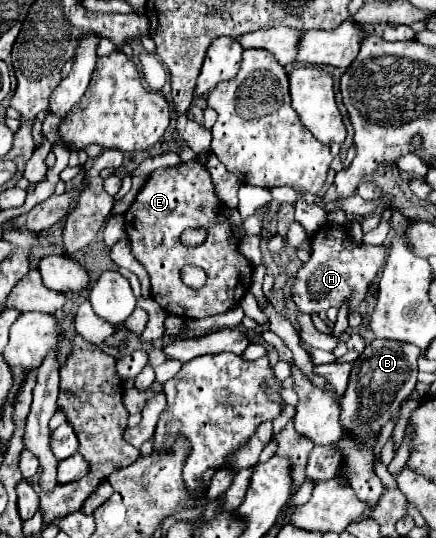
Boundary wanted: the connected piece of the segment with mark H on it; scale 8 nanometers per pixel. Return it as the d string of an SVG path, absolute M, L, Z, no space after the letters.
M324 224L318 230L318 236L312 238L310 260L298 270L294 278L292 298L302 314L322 314L332 306L338 308L344 298L350 298L350 308L356 310L384 260L386 246L356 244L346 238L346 228Z

